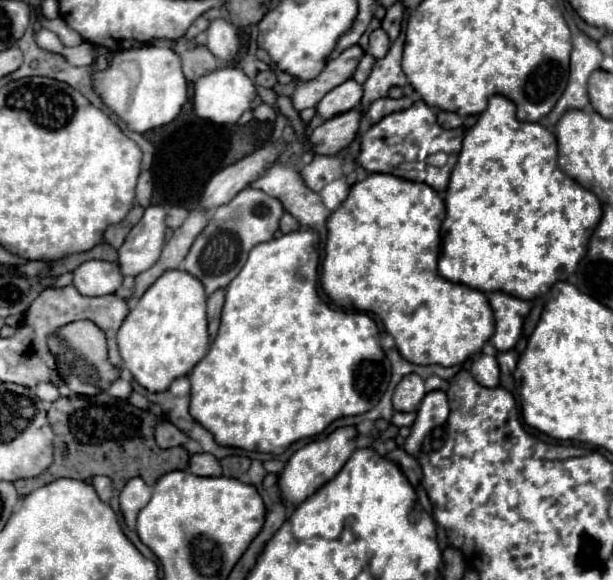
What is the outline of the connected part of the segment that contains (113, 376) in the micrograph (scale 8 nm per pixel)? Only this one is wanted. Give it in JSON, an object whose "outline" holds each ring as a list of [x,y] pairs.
{"outline":[[[88,320],[70,322],[70,324],[58,328],[50,336],[48,346],[56,358],[58,372],[62,372],[60,376],[64,378],[66,386],[80,396],[96,396],[96,394],[108,390],[112,386],[112,382],[116,382],[120,378],[120,370],[114,364],[110,364],[110,360],[108,360],[108,348],[106,348],[104,332]]]}

